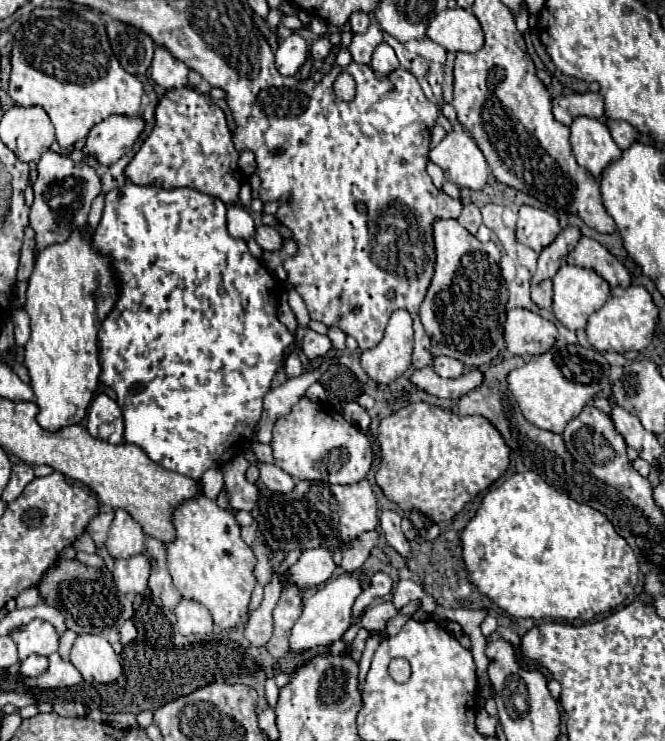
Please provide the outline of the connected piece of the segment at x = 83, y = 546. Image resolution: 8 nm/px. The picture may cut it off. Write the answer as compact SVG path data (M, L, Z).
M85 532L85 534L81 534L77 540L75 540L75 550L83 550L83 552L89 552L89 554L93 554L95 552L95 542L91 540L91 536Z

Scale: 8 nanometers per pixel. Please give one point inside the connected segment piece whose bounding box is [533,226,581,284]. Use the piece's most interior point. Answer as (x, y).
(554, 255)

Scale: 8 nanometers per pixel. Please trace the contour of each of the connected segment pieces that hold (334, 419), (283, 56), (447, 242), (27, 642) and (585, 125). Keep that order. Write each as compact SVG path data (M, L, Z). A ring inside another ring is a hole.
M301 398L287 416L277 418L273 428L275 466L295 480L325 480L331 484L353 484L367 476L371 468L371 442L351 426L333 406Z
M293 32L279 44L275 52L275 66L283 76L293 76L301 68L305 58L307 58L307 44L297 32Z
M439 220L435 222L435 250L437 264L427 296L421 304L421 322L425 332L433 342L433 356L451 356L461 360L467 368L481 368L491 364L497 356L503 354L503 322L501 314L505 314L507 304L507 288L501 276L499 260L501 252L493 242L479 242L473 234L469 234L457 220Z
M39 618L31 620L29 624L21 624L21 626L13 628L9 632L9 636L17 644L21 660L25 660L31 654L49 656L49 654L57 652L57 646L59 646L59 636L57 636L55 628L49 622L39 620Z
M589 116L573 118L571 126L571 146L577 162L585 166L595 178L601 176L601 170L621 156L621 150L613 142L607 126Z

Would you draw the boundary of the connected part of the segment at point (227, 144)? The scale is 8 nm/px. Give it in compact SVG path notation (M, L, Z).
M181 86L181 88L171 88L167 90L159 104L155 106L155 126L151 134L145 138L141 144L139 152L133 156L133 160L125 168L125 178L133 184L149 184L157 182L159 186L187 186L195 188L199 192L211 194L221 198L225 204L237 202L239 200L239 188L241 188L241 170L237 166L239 152L233 148L231 142L231 132L225 120L223 110L203 92L191 86Z

